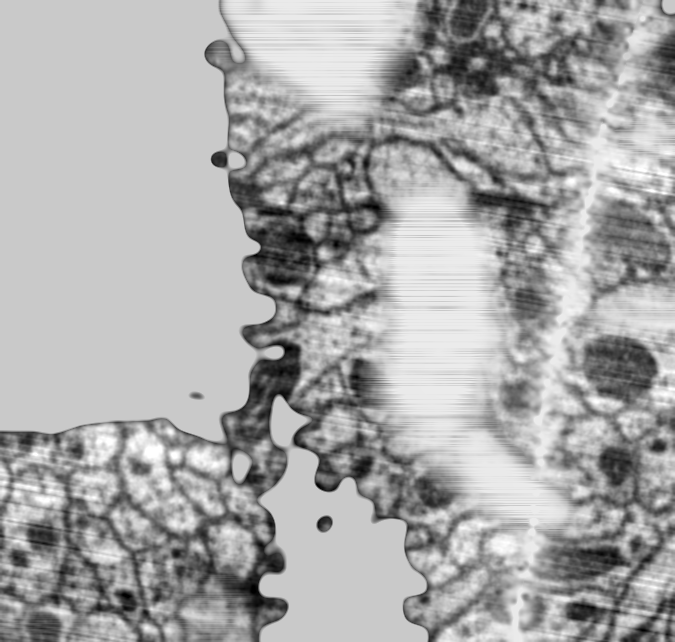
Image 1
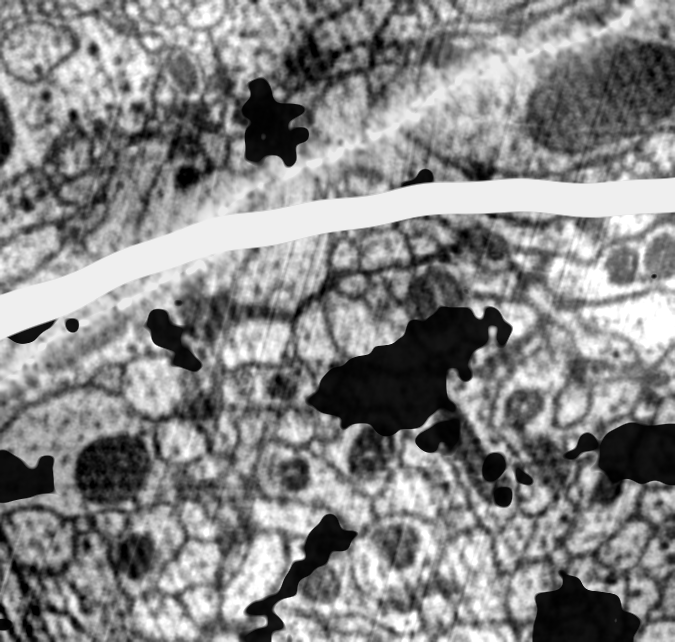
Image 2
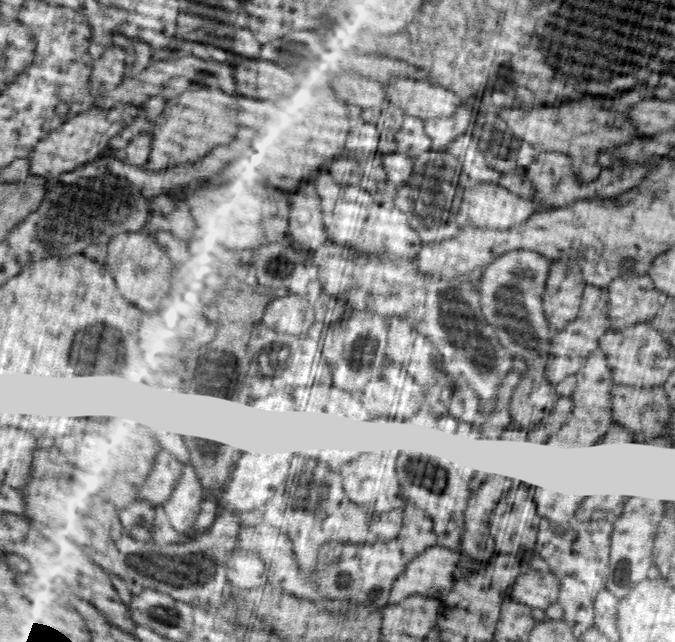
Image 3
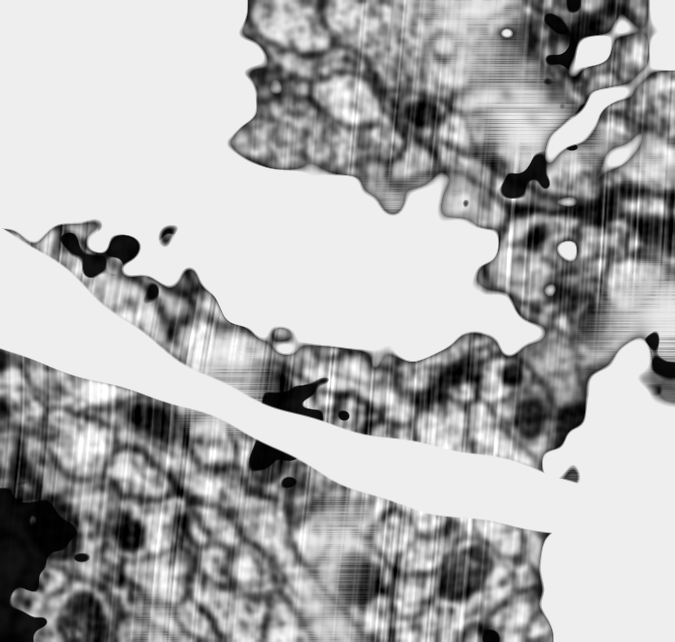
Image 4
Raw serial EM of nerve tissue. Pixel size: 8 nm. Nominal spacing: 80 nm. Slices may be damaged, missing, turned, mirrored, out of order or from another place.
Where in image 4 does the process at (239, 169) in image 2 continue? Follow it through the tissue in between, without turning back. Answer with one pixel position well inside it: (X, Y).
(453, 129)

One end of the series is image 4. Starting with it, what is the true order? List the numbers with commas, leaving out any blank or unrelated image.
4, 3, 1, 2

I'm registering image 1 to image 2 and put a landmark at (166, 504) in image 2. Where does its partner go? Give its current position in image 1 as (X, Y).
(573, 412)

